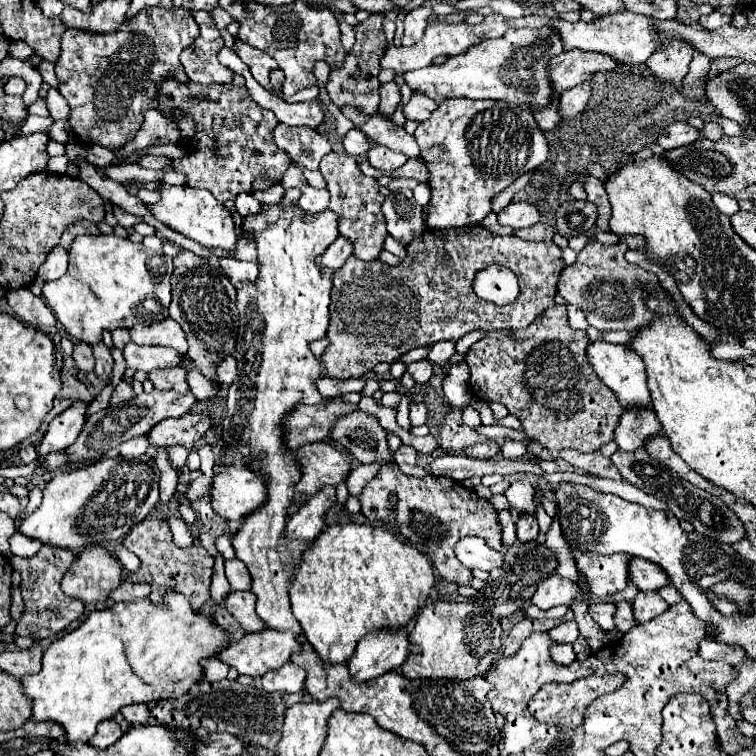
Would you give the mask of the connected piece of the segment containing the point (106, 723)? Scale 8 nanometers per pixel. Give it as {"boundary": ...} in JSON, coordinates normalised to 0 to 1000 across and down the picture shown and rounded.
{"boundary":[[[136,952],[136,958],[131,958],[128,971],[118,979],[118,984],[126,989],[142,989],[152,984],[160,976],[160,971],[163,968],[157,966],[157,958],[152,952]]]}

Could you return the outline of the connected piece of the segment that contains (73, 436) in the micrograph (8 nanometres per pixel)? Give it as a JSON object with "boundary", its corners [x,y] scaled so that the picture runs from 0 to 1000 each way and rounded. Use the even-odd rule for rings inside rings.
{"boundary":[[[99,529],[94,534],[94,540],[89,540],[86,545],[81,545],[75,553],[70,553],[65,558],[62,574],[60,574],[60,579],[54,582],[54,590],[52,590],[54,601],[86,595],[102,582],[104,571],[110,569],[112,553],[115,553],[115,537],[118,537],[115,532]]]}

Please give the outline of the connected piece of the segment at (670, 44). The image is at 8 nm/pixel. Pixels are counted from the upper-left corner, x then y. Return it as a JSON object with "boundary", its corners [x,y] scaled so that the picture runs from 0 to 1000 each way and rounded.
{"boundary":[[[882,53],[882,58],[872,63],[872,69],[864,69],[858,74],[856,90],[877,108],[890,108],[898,114],[911,95],[914,71],[914,58],[903,58],[903,53]]]}

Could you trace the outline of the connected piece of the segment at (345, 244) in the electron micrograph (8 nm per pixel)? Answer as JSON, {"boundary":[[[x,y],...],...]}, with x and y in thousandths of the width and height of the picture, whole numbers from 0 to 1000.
{"boundary":[[[448,312],[427,336],[427,352],[446,357],[456,347],[456,341],[464,339],[464,320],[456,317],[456,312]]]}

